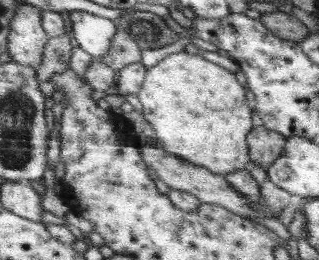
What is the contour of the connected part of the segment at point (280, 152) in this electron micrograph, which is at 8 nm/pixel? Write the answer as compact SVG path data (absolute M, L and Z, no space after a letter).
M260 122L249 134L248 142L253 165L261 166L267 171L284 155L288 146L287 136L274 132Z

